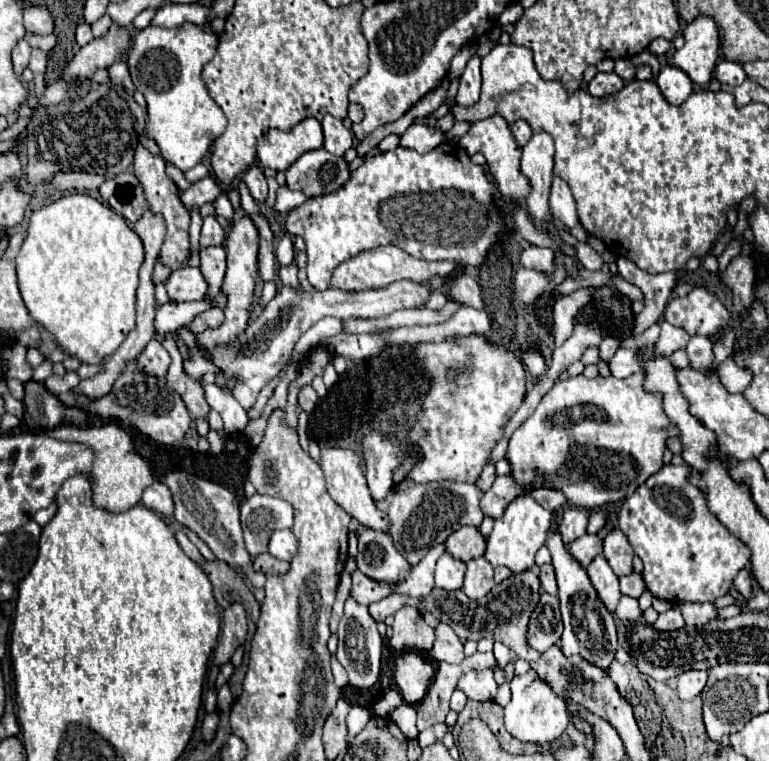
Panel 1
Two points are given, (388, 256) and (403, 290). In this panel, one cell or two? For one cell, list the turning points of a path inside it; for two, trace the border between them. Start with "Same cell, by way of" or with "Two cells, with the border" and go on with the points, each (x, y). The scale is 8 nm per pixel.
Two cells, with the border (330, 286), (337, 289), (362, 291), (382, 289), (395, 281), (405, 279), (427, 283), (435, 275), (446, 278), (451, 276)

